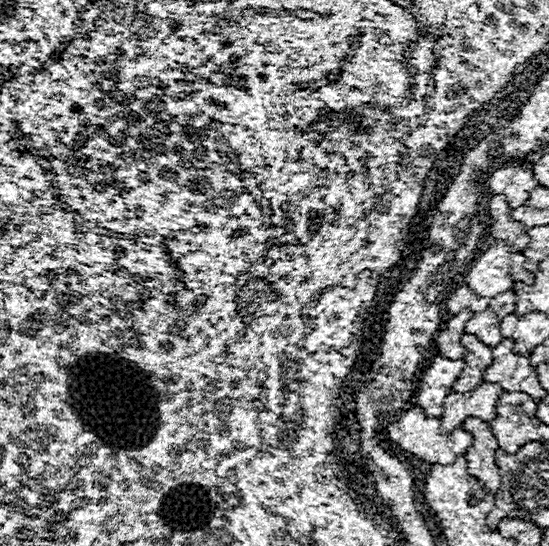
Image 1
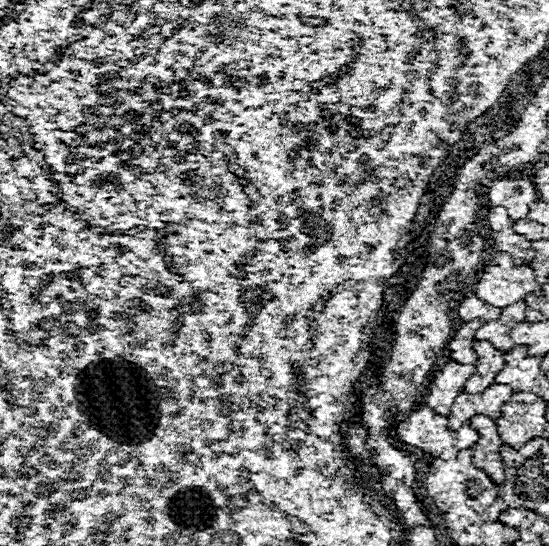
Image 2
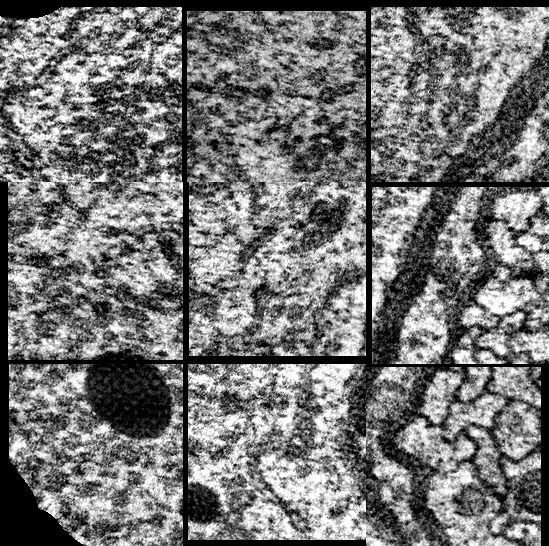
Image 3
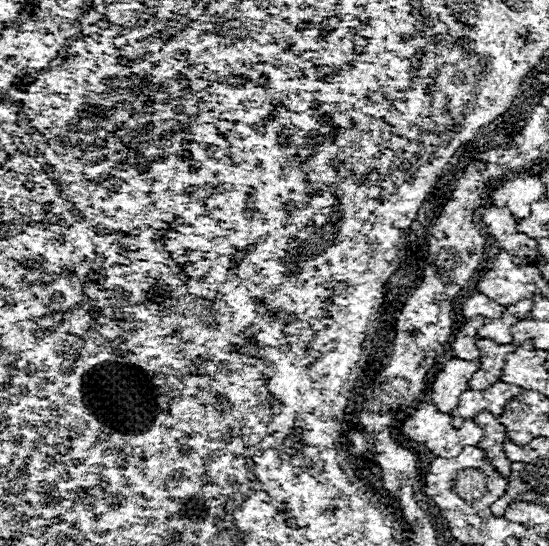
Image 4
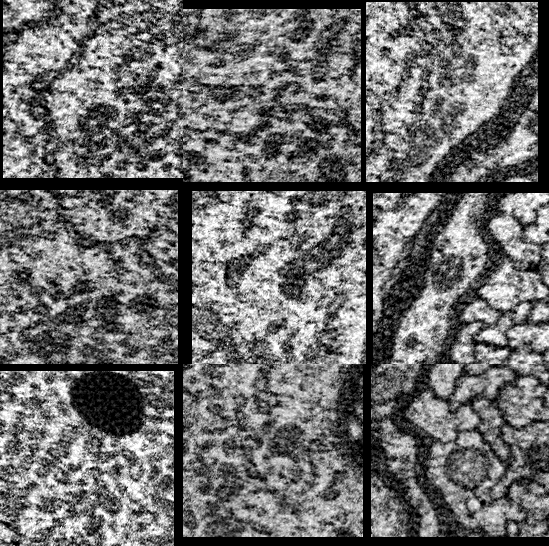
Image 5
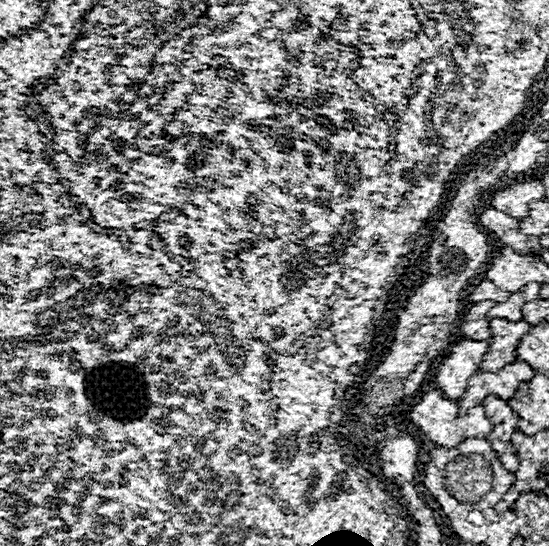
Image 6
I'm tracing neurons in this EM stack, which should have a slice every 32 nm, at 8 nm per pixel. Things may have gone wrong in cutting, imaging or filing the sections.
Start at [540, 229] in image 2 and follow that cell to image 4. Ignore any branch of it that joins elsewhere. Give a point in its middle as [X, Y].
[547, 221]

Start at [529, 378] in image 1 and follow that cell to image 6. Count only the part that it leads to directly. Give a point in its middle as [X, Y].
[538, 348]

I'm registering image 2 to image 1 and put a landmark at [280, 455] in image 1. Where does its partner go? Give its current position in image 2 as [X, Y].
[285, 454]

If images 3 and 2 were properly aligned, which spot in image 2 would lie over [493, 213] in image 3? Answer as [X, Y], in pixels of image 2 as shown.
[493, 200]

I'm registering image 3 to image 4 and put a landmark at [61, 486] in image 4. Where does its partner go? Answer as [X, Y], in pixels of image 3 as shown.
[70, 480]

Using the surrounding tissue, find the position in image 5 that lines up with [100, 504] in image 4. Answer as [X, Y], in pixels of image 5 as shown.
[97, 509]

